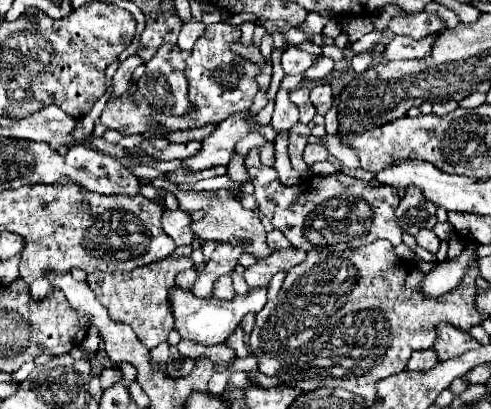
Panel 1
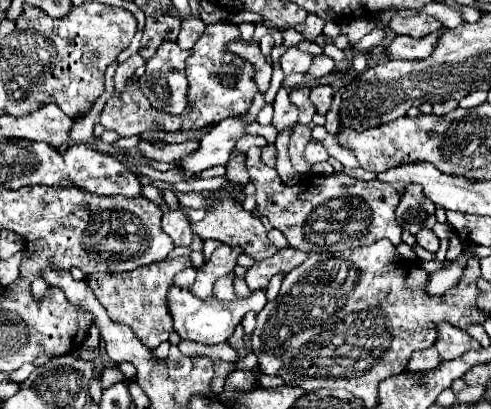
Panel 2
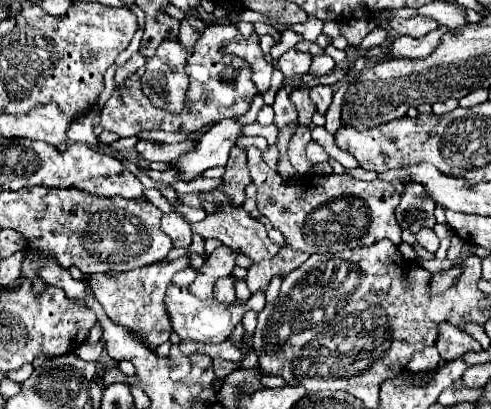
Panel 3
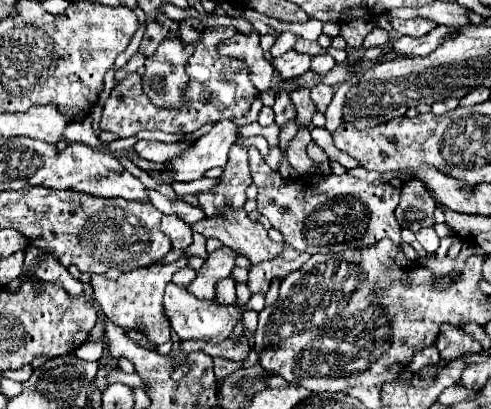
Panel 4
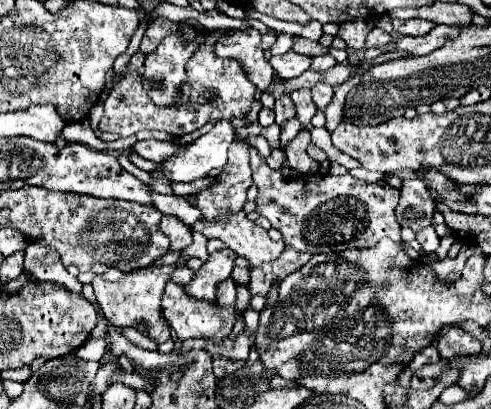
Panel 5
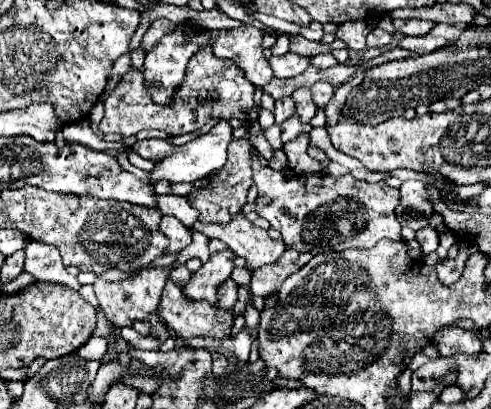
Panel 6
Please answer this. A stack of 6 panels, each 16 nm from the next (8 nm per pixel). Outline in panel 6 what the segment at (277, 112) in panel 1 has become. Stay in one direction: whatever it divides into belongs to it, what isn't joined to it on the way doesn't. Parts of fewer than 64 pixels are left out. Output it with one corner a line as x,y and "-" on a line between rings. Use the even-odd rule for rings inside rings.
284,96
284,98
276,100
276,110
274,110
274,114
276,114
276,124
282,124
282,122
288,120
294,112
296,112
296,110
294,110
294,102
292,102
290,96

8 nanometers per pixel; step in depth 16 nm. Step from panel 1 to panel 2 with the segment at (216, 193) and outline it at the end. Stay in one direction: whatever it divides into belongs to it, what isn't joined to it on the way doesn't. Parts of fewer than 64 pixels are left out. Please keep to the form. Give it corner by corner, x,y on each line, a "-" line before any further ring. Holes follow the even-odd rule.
156,180
154,186
158,190
162,188
168,188
172,190
176,196
178,196
178,202
182,208
190,208
190,210
204,210
206,212
206,218
202,222
194,222
192,224
192,232
198,234
202,240
220,240
224,244
230,244
230,246
242,246
246,254
254,256
256,260
264,260
264,258
270,258
276,248
268,244
268,238
266,238
266,230
260,222
258,216
254,216
252,212
246,212
242,208
242,204
236,204
236,200
232,200
232,196
228,196
228,192
224,194
218,194
218,198
210,192
178,192
170,182
162,182
162,180

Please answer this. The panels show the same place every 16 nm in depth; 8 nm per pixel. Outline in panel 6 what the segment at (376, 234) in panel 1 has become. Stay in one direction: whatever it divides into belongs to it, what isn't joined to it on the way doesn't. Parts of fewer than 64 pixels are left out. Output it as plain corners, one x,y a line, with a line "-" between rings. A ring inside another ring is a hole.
252,148
250,156
254,184
258,186
256,212
282,234
286,246
300,252
324,254
342,252
346,248
372,248
380,238
390,238
394,242
402,240
400,224
394,214
400,200
396,188
384,182
370,184
356,180
350,174
286,178
272,170
268,162
256,154
256,148

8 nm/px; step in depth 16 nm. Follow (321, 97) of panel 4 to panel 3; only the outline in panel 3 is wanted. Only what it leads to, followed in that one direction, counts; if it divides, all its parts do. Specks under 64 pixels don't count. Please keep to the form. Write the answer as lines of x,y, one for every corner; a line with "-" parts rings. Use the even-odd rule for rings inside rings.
318,84
311,88
310,98
312,102
314,102
317,112
326,114
326,110
328,110
328,106
330,106
330,102
332,102
332,94
334,94
334,90
332,90
332,86
329,85

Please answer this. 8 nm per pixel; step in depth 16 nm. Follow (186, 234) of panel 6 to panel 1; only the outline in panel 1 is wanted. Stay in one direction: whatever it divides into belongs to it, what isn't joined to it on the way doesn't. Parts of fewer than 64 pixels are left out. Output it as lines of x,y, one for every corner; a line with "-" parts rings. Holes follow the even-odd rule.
164,210
162,228
176,242
176,246
188,246
194,238
192,218
182,210

